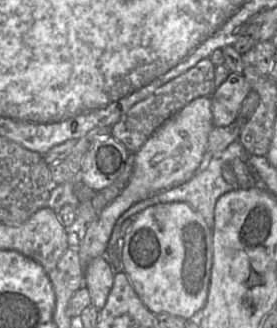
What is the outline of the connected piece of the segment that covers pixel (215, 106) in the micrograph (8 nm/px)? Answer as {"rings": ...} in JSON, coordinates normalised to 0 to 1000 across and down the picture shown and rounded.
{"rings":[[[830,223],[758,293],[773,384],[812,387],[845,375],[877,308],[903,280],[903,256],[877,226]]]}

